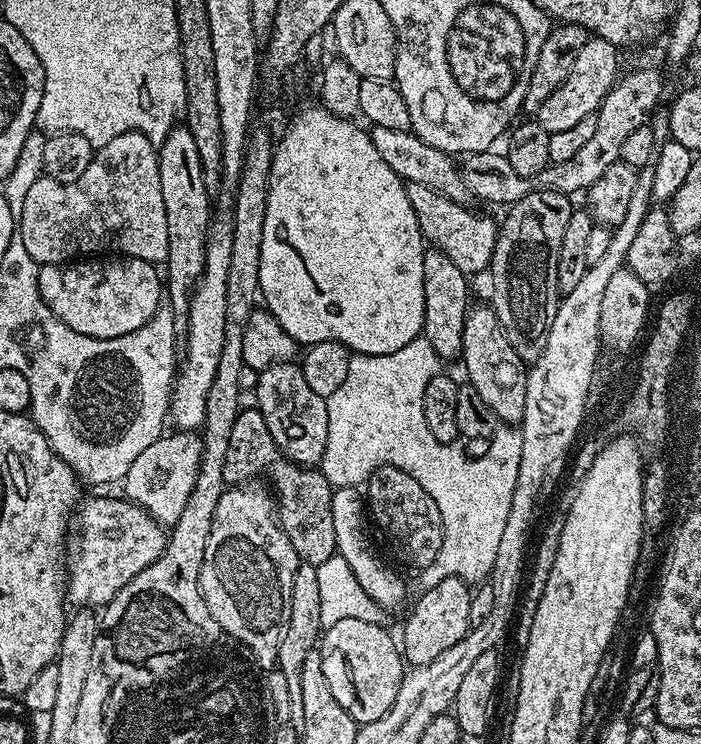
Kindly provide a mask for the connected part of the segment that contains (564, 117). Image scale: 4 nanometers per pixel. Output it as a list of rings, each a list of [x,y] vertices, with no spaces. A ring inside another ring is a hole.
[[[592,36],[588,39],[582,50],[578,50],[578,58],[574,58],[574,66],[566,82],[555,88],[540,104],[540,109],[534,113],[535,123],[540,124],[542,130],[551,134],[558,130],[567,130],[569,126],[582,122],[582,118],[595,116],[601,102],[618,79],[616,52],[618,52],[617,45],[606,42],[606,38]]]

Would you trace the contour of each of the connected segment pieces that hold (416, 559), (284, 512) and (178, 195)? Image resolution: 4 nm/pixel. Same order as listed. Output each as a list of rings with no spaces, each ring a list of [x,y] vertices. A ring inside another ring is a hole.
[[[385,464],[372,473],[366,483],[366,508],[371,523],[380,527],[381,534],[392,543],[393,550],[416,570],[430,566],[434,558],[438,558],[438,550],[442,550],[444,541],[438,502],[434,502],[434,498],[430,498],[414,478],[410,478],[407,470]]]
[[[244,406],[234,418],[234,426],[230,429],[230,446],[226,446],[224,483],[228,486],[244,486],[255,481],[252,479],[263,472],[272,479],[270,488],[274,493],[274,511],[280,529],[286,534],[286,538],[290,538],[290,546],[294,546],[298,559],[306,564],[320,565],[331,556],[337,555],[334,518],[330,518],[333,487],[315,467],[285,460],[274,438],[270,438],[266,418],[262,418],[260,409]]]
[[[187,126],[172,128],[170,134],[166,134],[164,141],[158,145],[158,155],[160,157],[158,178],[162,178],[162,202],[166,202],[166,234],[168,235],[166,300],[172,315],[176,318],[184,318],[188,315],[192,290],[200,280],[206,262],[210,193],[202,174],[202,158],[198,158],[198,145],[195,144],[194,137],[190,135]]]

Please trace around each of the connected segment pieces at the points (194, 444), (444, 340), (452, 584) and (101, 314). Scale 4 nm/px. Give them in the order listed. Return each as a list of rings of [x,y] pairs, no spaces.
[[[176,430],[173,436],[162,434],[134,462],[130,462],[130,470],[126,470],[122,487],[123,495],[140,508],[145,508],[161,526],[171,526],[178,522],[178,514],[190,498],[190,490],[194,490],[194,482],[198,478],[198,466],[204,453],[203,439],[192,430]]]
[[[428,250],[425,251],[424,261],[422,262],[422,282],[424,283],[424,297],[426,298],[424,331],[422,335],[430,342],[430,346],[434,346],[434,350],[440,356],[441,361],[459,361],[461,359],[460,351],[462,350],[464,320],[468,317],[470,307],[470,301],[468,301],[469,277],[464,276],[462,270],[458,270],[458,266],[454,266],[454,262],[450,262],[450,258],[446,258],[446,254],[435,250]]]
[[[446,578],[438,582],[438,586],[425,588],[419,593],[416,605],[404,624],[404,644],[402,640],[402,655],[409,665],[434,662],[438,654],[450,650],[454,642],[462,642],[470,627],[470,602],[473,589],[464,580]]]
[[[108,254],[103,258],[84,258],[79,262],[63,264],[41,264],[34,276],[35,287],[40,289],[40,297],[46,306],[70,330],[90,338],[105,340],[118,338],[122,334],[130,334],[141,328],[152,319],[152,315],[162,307],[162,276],[157,265],[146,262],[142,258]]]

